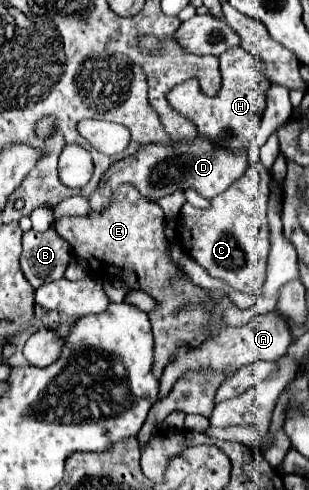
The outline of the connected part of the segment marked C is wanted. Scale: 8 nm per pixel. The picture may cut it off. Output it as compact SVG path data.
M259 164L249 168L237 182L225 192L211 198L209 208L185 208L179 214L179 232L183 250L207 270L211 278L223 280L227 286L259 294L265 282L265 264L269 254L269 226L267 226L267 196L269 196L269 174Z

